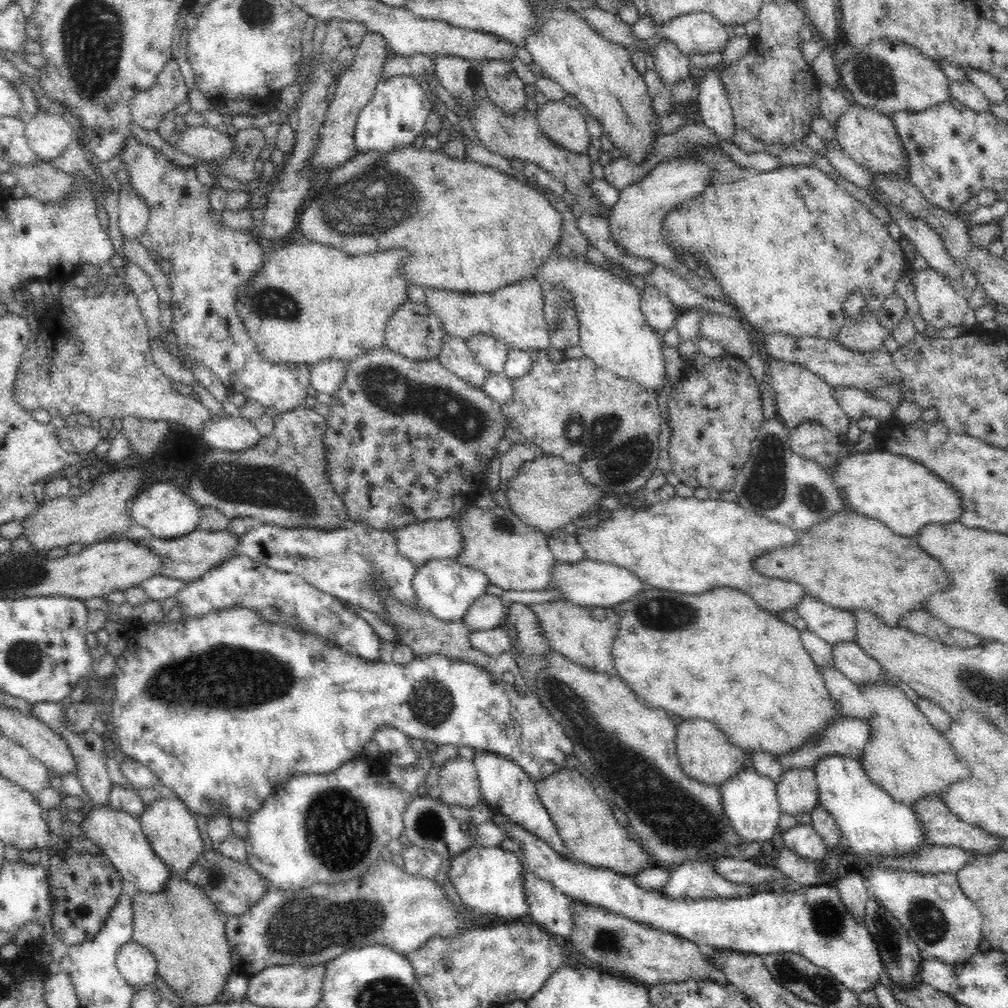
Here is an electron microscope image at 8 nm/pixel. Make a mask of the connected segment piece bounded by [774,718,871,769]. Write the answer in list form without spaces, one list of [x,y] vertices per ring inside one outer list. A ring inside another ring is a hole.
[[[842,718],[832,722],[820,740],[806,744],[802,750],[788,756],[774,757],[781,768],[786,769],[808,768],[828,755],[850,756],[859,760],[870,735],[868,723],[864,719]]]

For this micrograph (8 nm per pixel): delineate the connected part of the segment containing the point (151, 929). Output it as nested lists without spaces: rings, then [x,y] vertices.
[[[172,878],[166,890],[150,895],[136,890],[132,895],[133,935],[137,943],[143,944],[157,960],[157,974],[171,990],[193,1006],[208,1006],[217,1003],[217,997],[225,990],[226,977],[234,971],[231,949],[226,938],[226,915],[220,912],[208,895],[194,883]]]

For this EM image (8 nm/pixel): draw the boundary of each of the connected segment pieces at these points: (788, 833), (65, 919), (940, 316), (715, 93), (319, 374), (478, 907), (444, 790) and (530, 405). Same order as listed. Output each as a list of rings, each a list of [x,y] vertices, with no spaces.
[[[797,824],[784,831],[785,847],[795,852],[800,858],[812,862],[822,862],[828,855],[829,849],[822,836],[810,825]]]
[[[71,850],[64,856],[50,855],[45,858],[43,865],[50,877],[55,935],[66,944],[80,944],[96,936],[112,906],[119,902],[125,886],[118,869],[105,855],[92,855],[88,850]]]
[[[929,266],[925,270],[913,270],[910,278],[912,278],[914,294],[916,294],[916,300],[918,300],[918,316],[924,320],[929,330],[950,328],[962,323],[962,318],[969,308],[966,299],[960,297],[952,289],[952,285],[944,281],[940,273]]]
[[[708,68],[708,76],[698,84],[698,104],[702,123],[713,130],[720,138],[733,142],[734,132],[738,127],[728,101],[723,76],[718,76],[718,68]]]
[[[332,359],[311,365],[312,388],[316,392],[334,394],[344,380],[347,364],[346,360]]]
[[[472,847],[451,860],[446,874],[452,886],[456,889],[460,900],[466,908],[473,908],[478,914],[493,915],[501,920],[524,920],[530,918],[530,903],[526,897],[526,861],[520,861],[512,851],[502,847]]]
[[[458,756],[446,760],[438,771],[440,798],[447,805],[458,805],[469,809],[480,802],[480,781],[471,760]]]
[[[545,350],[537,351],[533,367],[521,377],[510,379],[513,395],[501,407],[507,424],[518,430],[528,444],[536,444],[544,455],[559,456],[574,464],[591,484],[600,484],[612,494],[636,492],[643,488],[657,468],[660,438],[660,410],[656,393],[634,379],[618,377],[605,368],[600,368],[587,356],[556,362]]]

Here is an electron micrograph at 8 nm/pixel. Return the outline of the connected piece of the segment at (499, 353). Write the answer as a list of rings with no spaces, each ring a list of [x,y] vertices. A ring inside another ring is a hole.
[[[474,333],[465,338],[476,364],[485,368],[488,373],[495,375],[504,374],[504,368],[509,349],[506,343],[498,340],[488,333]]]

